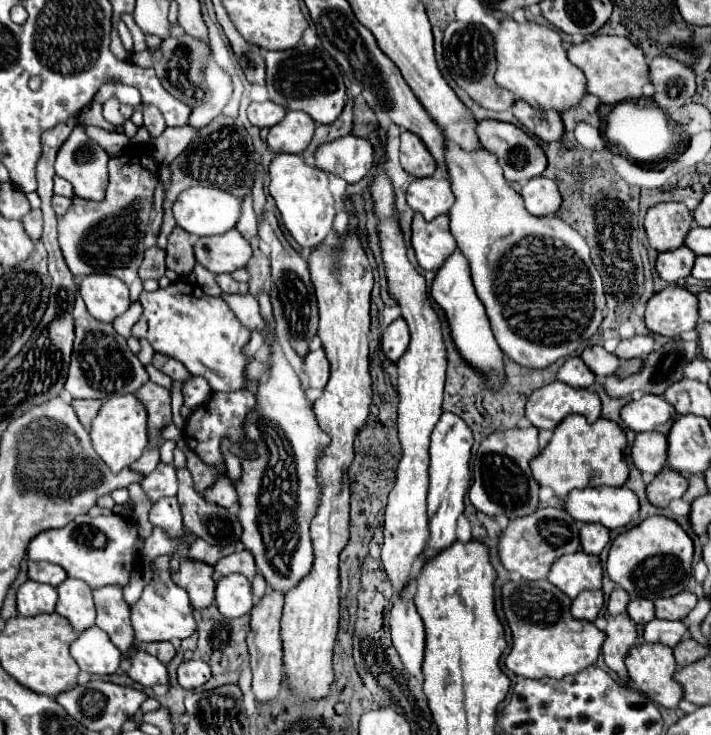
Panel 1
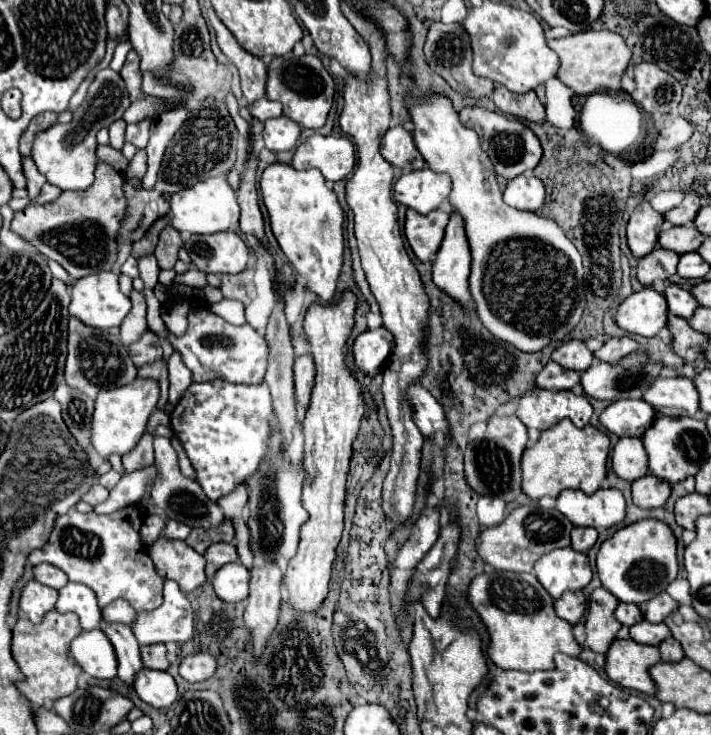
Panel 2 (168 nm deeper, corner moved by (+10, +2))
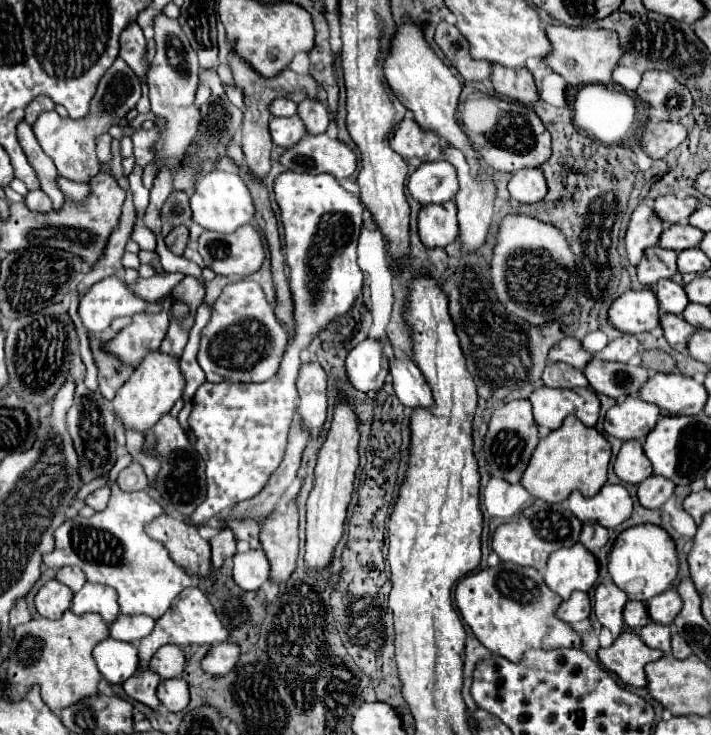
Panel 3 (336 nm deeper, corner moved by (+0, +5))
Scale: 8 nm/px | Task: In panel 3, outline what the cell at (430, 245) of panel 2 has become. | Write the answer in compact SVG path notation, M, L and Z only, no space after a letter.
M449 200L445 204L427 204L419 212L419 236L427 248L445 248L459 234L457 208Z

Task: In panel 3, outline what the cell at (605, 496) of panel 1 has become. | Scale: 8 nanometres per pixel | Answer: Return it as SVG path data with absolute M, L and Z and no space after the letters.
M605 484L599 494L587 498L581 492L571 492L567 498L569 508L583 524L593 522L605 528L615 528L625 522L633 512L633 500L625 486Z

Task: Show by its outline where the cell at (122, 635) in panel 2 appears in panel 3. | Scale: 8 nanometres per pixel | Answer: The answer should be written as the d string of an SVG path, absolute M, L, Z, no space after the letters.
M143 668L143 670L137 670L125 684L123 684L123 690L127 692L127 696L143 702L145 706L157 710L159 708L159 700L155 696L155 690L157 690L157 684L159 684L161 676L157 672L151 672L149 668Z

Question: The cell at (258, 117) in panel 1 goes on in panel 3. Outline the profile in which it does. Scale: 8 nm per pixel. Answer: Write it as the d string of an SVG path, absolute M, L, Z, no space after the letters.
M279 98L279 100L273 100L273 102L271 102L269 112L271 112L273 116L293 116L293 114L297 114L297 104L295 104L293 100Z

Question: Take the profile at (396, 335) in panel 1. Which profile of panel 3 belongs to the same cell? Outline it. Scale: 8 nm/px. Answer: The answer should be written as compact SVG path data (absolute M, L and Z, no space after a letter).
M367 338L359 342L349 352L345 362L351 384L361 392L379 390L385 382L381 374L387 372L387 368L383 368L383 362L385 362L385 344L381 340Z

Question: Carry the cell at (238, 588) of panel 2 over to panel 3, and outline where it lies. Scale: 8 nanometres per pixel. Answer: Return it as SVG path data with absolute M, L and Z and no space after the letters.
M249 550L233 556L233 580L243 590L259 590L269 578L269 562L263 550Z

